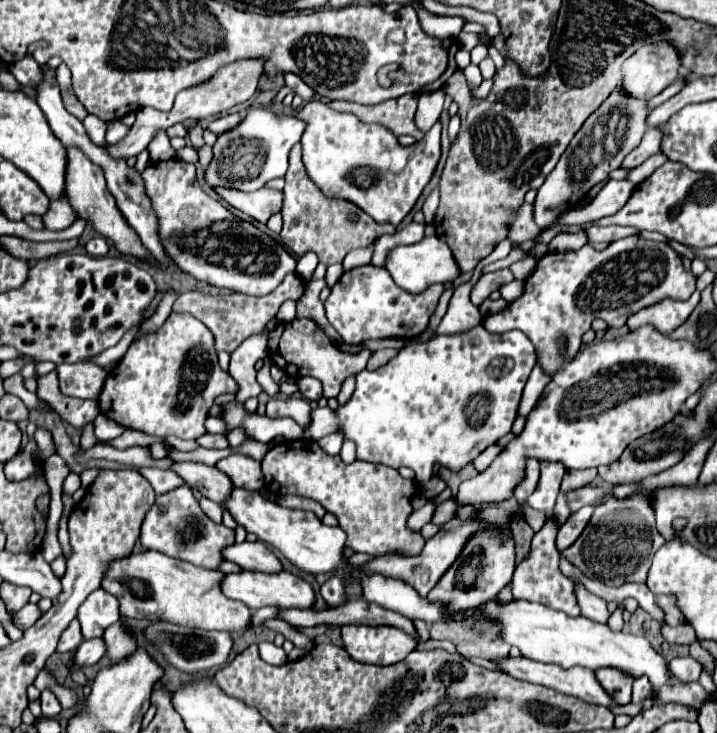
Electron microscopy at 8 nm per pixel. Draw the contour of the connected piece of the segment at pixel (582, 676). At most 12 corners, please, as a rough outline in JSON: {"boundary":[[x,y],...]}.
{"boundary":[[523,656],[497,666],[517,680],[599,706],[613,702],[591,670]]}

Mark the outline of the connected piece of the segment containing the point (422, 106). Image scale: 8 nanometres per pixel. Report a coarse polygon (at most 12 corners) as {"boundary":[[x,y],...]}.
{"boundary":[[443,90],[419,96],[417,126],[429,132],[443,110]]}

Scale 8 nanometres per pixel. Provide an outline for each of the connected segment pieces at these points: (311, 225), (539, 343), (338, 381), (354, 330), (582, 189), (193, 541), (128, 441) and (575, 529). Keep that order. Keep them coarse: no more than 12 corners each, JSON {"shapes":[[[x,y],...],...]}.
{"shapes":[[[289,154],[281,240],[325,266],[367,246],[377,224],[351,202],[325,198]],[[629,236],[539,258],[517,302],[485,316],[521,330],[545,374],[595,318],[621,328],[695,274]],[[309,318],[279,322],[267,352],[287,376],[313,376],[323,396],[365,370],[371,350],[339,352]],[[353,268],[325,300],[347,344],[411,340],[443,294],[393,284],[385,268]],[[621,84],[535,198],[553,226],[641,142],[647,100]],[[193,492],[155,498],[141,544],[217,568],[235,532],[211,522]],[[125,430],[109,444],[125,450],[135,444],[151,446],[155,436],[143,432]],[[585,506],[559,528],[557,550],[569,548],[593,516]]]}

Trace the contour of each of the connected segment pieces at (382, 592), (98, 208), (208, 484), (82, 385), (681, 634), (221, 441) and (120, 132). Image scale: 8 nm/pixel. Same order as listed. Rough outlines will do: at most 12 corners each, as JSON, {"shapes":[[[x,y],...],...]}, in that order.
{"shapes":[[[381,574],[365,576],[363,598],[407,618],[447,620],[409,584]],[[67,148],[65,192],[119,252],[151,258],[125,226],[101,166]],[[173,462],[189,488],[219,502],[231,480],[215,466]],[[93,362],[59,364],[65,396],[97,400],[107,372]],[[691,624],[661,626],[671,644],[693,644],[697,640]],[[203,434],[195,440],[201,448],[227,448],[227,436]],[[121,120],[107,124],[105,140],[119,142],[127,132]]]}

